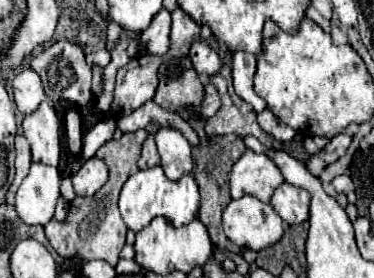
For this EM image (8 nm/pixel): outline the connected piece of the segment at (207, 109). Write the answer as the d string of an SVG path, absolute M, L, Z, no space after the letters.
M212 83L206 85L206 95L204 95L204 101L202 101L202 117L208 119L212 117L220 107L220 97L218 97L218 91Z

